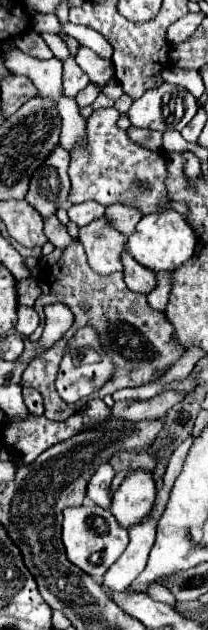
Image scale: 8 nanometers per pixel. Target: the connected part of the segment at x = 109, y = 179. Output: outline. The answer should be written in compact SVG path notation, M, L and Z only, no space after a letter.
M116 108L94 110L92 116L86 118L86 142L82 146L74 146L70 150L70 180L72 192L70 202L86 202L96 200L102 206L124 204L130 208L138 208L142 216L168 210L172 200L168 200L168 166L164 150L148 150L136 142L132 142L126 130L118 128L120 112Z

